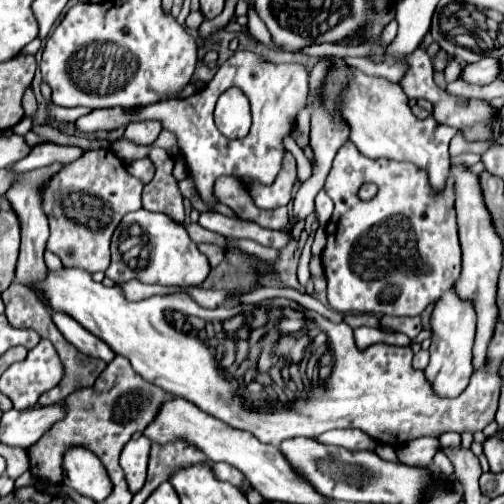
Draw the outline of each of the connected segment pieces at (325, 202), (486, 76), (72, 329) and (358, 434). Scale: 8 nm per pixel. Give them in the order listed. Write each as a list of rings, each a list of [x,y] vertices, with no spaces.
[[[320,191],[318,197],[316,197],[316,217],[318,217],[320,225],[328,223],[328,219],[332,217],[332,209],[334,209],[332,199],[324,191]]]
[[[484,57],[484,59],[476,61],[476,63],[464,65],[458,79],[462,79],[464,83],[472,83],[472,85],[488,85],[498,77],[498,73],[500,73],[498,59]]]
[[[48,311],[48,313],[52,315],[52,321],[60,329],[60,333],[84,355],[102,359],[106,363],[116,357],[102,339],[98,339],[90,331],[84,331],[84,327],[80,327],[80,323],[76,323],[76,319],[68,319],[68,315],[60,315],[60,311]]]
[[[338,429],[338,431],[328,431],[324,435],[318,437],[320,443],[328,443],[328,445],[340,445],[346,449],[366,449],[366,451],[376,451],[376,447],[380,443],[376,443],[376,439],[372,439],[370,435],[364,435],[364,431],[356,431],[356,429]]]

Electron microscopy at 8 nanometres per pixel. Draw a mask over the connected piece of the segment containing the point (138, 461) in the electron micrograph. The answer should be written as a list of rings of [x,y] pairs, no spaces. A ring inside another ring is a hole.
[[[146,437],[132,439],[124,445],[122,455],[120,455],[120,467],[126,473],[126,481],[132,493],[140,491],[144,481],[146,481],[146,467],[148,467],[148,451],[150,451],[150,441]]]

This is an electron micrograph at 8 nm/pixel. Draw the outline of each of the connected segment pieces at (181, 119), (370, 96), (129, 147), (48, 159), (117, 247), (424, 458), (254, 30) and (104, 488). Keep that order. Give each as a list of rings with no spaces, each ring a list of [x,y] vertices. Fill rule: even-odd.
[[[236,51],[214,75],[214,79],[202,89],[196,91],[192,97],[186,99],[170,99],[148,107],[112,107],[112,109],[94,109],[80,119],[74,121],[76,131],[80,133],[96,133],[96,131],[114,131],[120,127],[126,127],[128,123],[144,121],[144,119],[156,119],[162,123],[164,129],[172,131],[178,139],[178,147],[184,155],[188,177],[194,179],[196,191],[200,199],[214,207],[218,203],[212,185],[218,177],[230,175],[240,179],[242,183],[258,181],[262,185],[270,185],[276,175],[280,173],[282,159],[286,155],[284,137],[292,135],[292,129],[296,125],[298,113],[306,107],[308,101],[308,69],[300,63],[272,63],[262,59],[254,51]],[[228,87],[240,87],[252,105],[252,129],[244,139],[238,141],[222,141],[222,133],[214,125],[214,105],[216,99],[228,89]]]
[[[358,69],[352,75],[354,75],[352,83],[340,93],[340,111],[350,125],[352,143],[366,157],[386,157],[418,165],[428,173],[430,189],[436,195],[440,195],[450,175],[448,143],[454,137],[456,129],[438,123],[434,117],[418,119],[416,115],[412,115],[408,97],[404,95],[400,85],[388,83],[386,79],[368,77]],[[420,137],[422,141],[416,141]]]
[[[120,141],[120,143],[114,143],[112,145],[112,151],[124,161],[124,163],[130,163],[130,161],[136,161],[148,157],[148,146],[140,146],[132,143],[131,141]]]
[[[38,143],[38,145],[32,147],[32,151],[24,159],[14,163],[10,167],[10,171],[22,173],[22,171],[30,171],[30,169],[50,165],[54,161],[70,163],[80,155],[82,155],[82,149],[78,149],[78,147],[60,147],[60,145],[54,145],[54,143]]]
[[[138,209],[124,215],[112,237],[112,263],[106,271],[114,283],[138,279],[158,285],[202,285],[210,273],[208,259],[198,251],[184,225],[166,213]]]
[[[420,437],[412,443],[406,443],[406,445],[398,447],[396,453],[398,453],[398,459],[402,463],[408,463],[408,465],[414,465],[414,467],[428,467],[438,449],[440,449],[438,439]]]
[[[250,5],[248,7],[247,15],[249,20],[247,27],[251,32],[251,34],[263,44],[264,44],[264,41],[266,41],[266,35],[268,35],[268,37],[270,37],[270,41],[272,41],[273,43],[270,33],[268,32],[263,21],[258,16],[254,6]]]
[[[72,447],[64,455],[64,485],[94,501],[104,501],[112,493],[112,481],[100,459],[84,449]]]

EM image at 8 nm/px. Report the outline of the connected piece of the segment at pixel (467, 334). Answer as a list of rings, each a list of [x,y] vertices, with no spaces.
[[[448,289],[436,303],[430,317],[432,345],[430,345],[430,363],[426,367],[426,377],[432,383],[434,391],[442,397],[460,395],[472,375],[472,339],[476,333],[476,311],[468,299],[458,299],[456,289]]]

